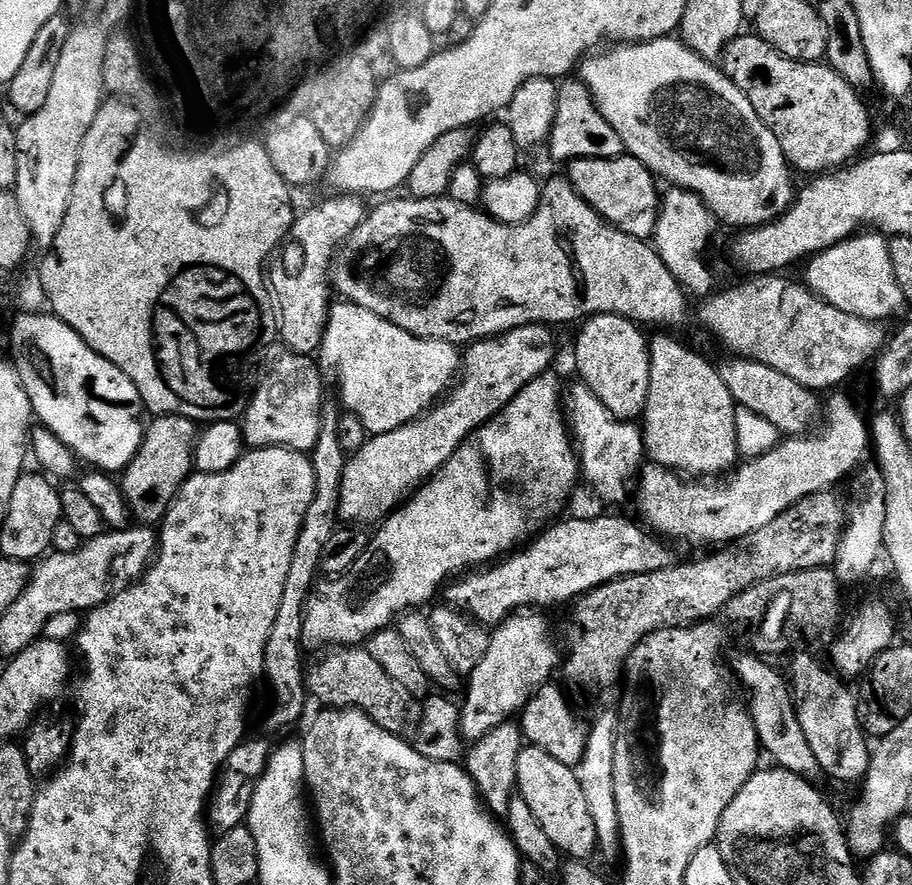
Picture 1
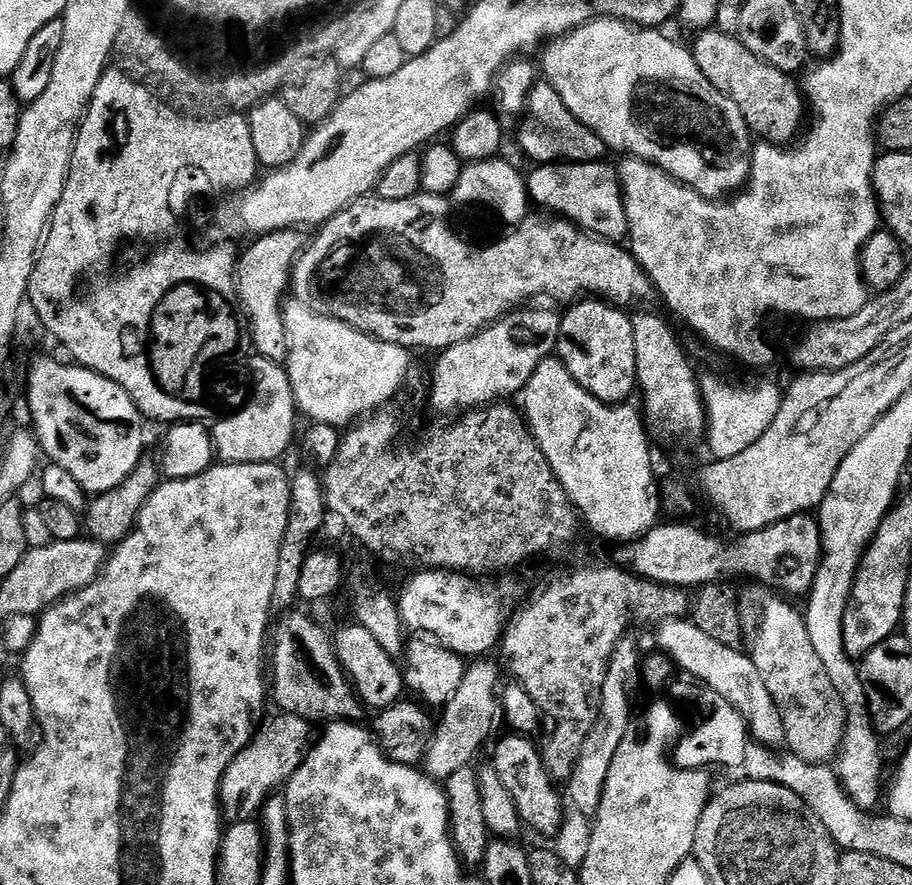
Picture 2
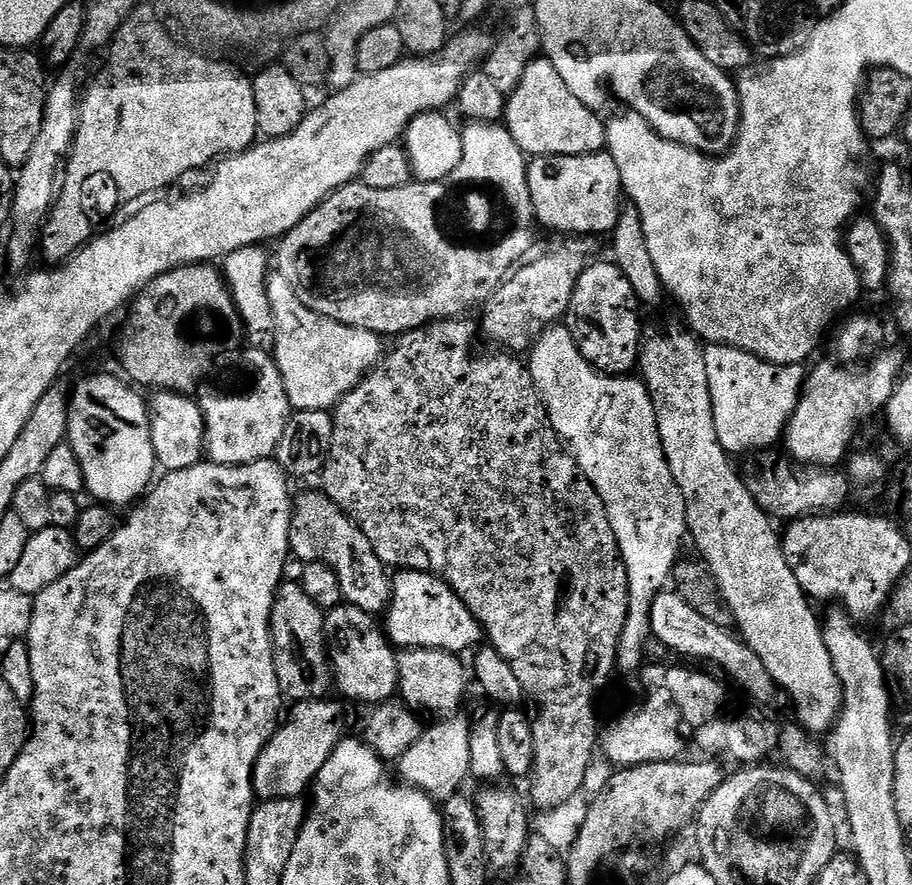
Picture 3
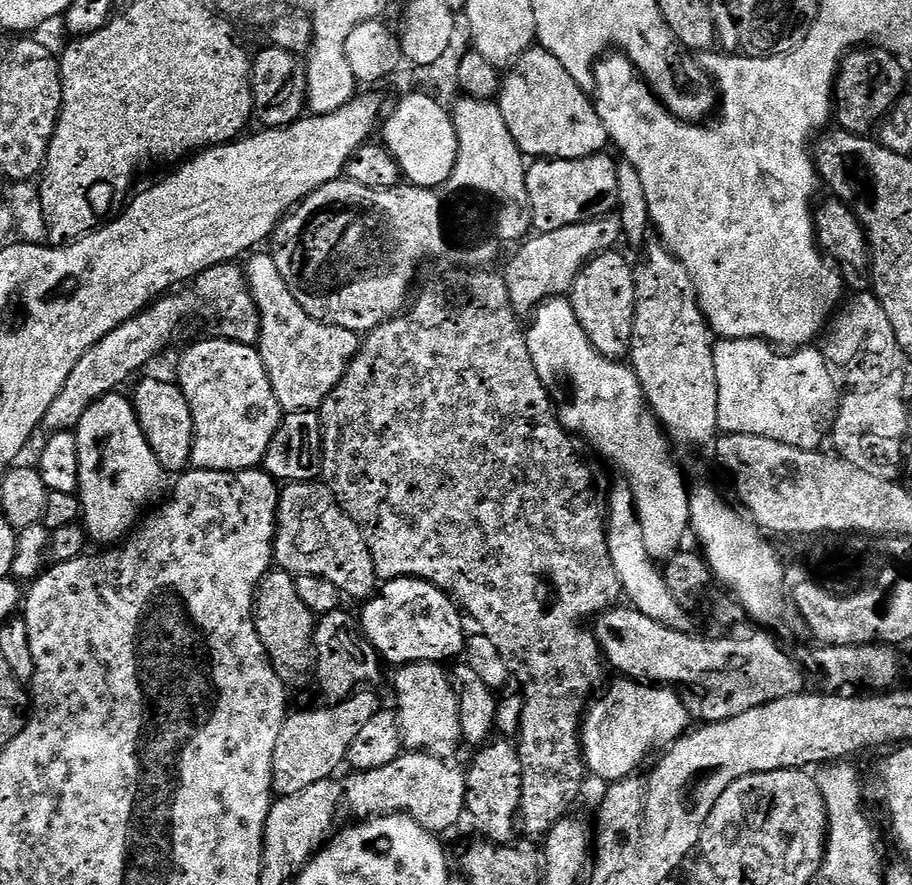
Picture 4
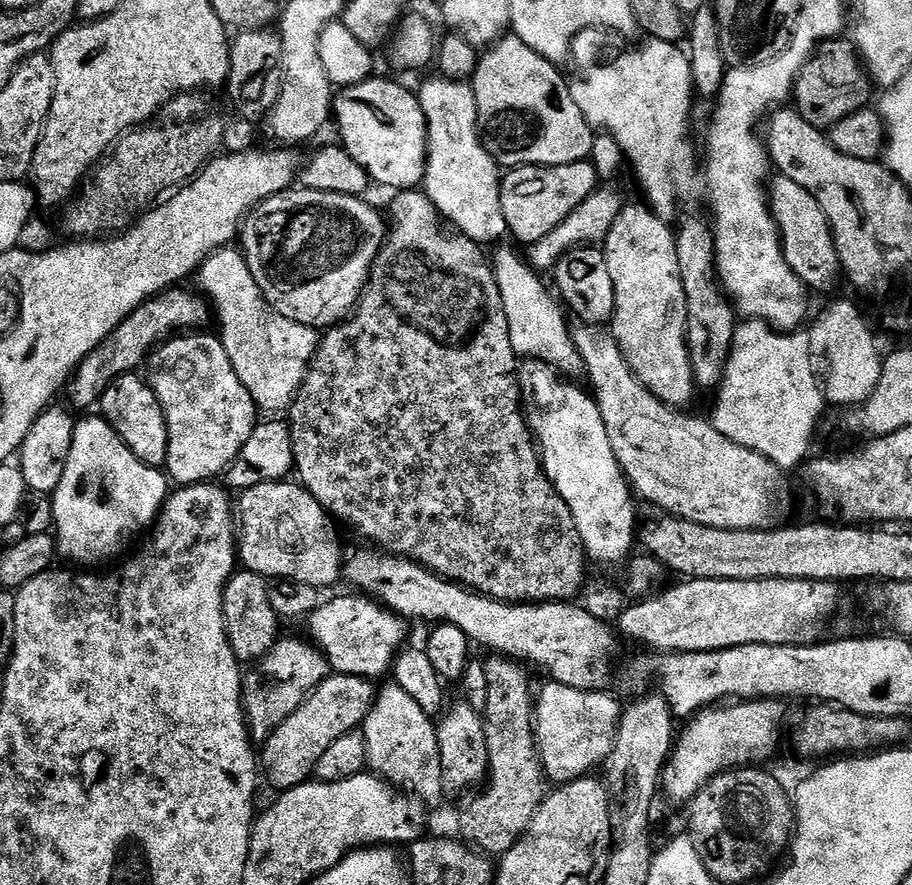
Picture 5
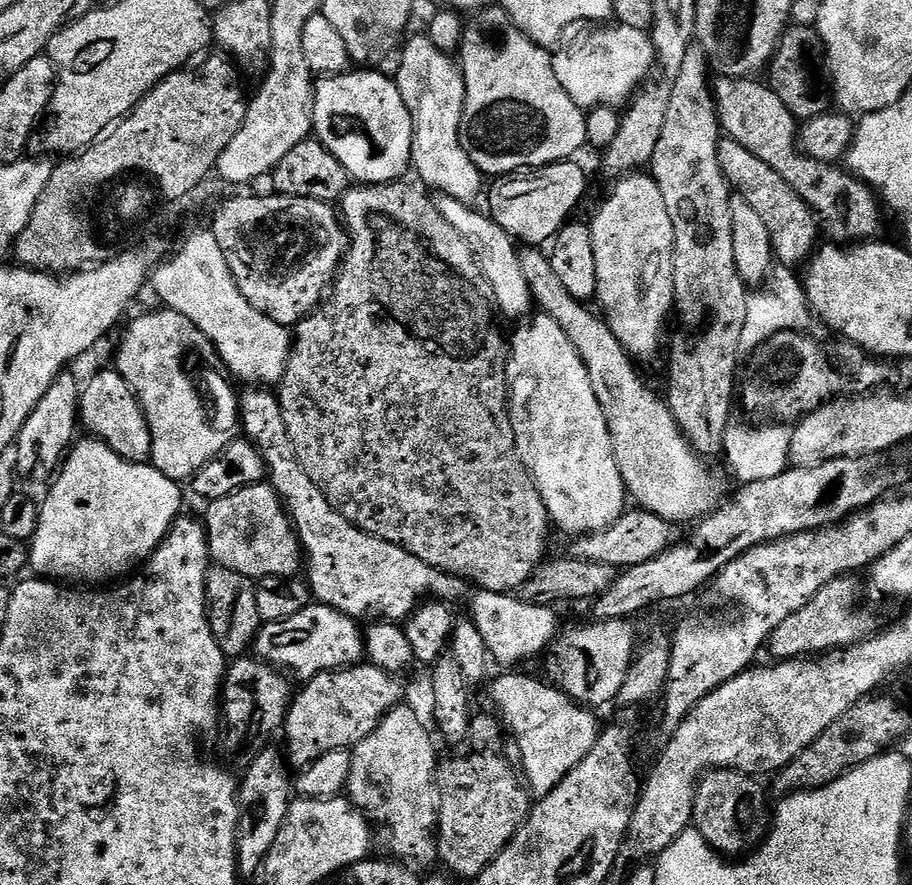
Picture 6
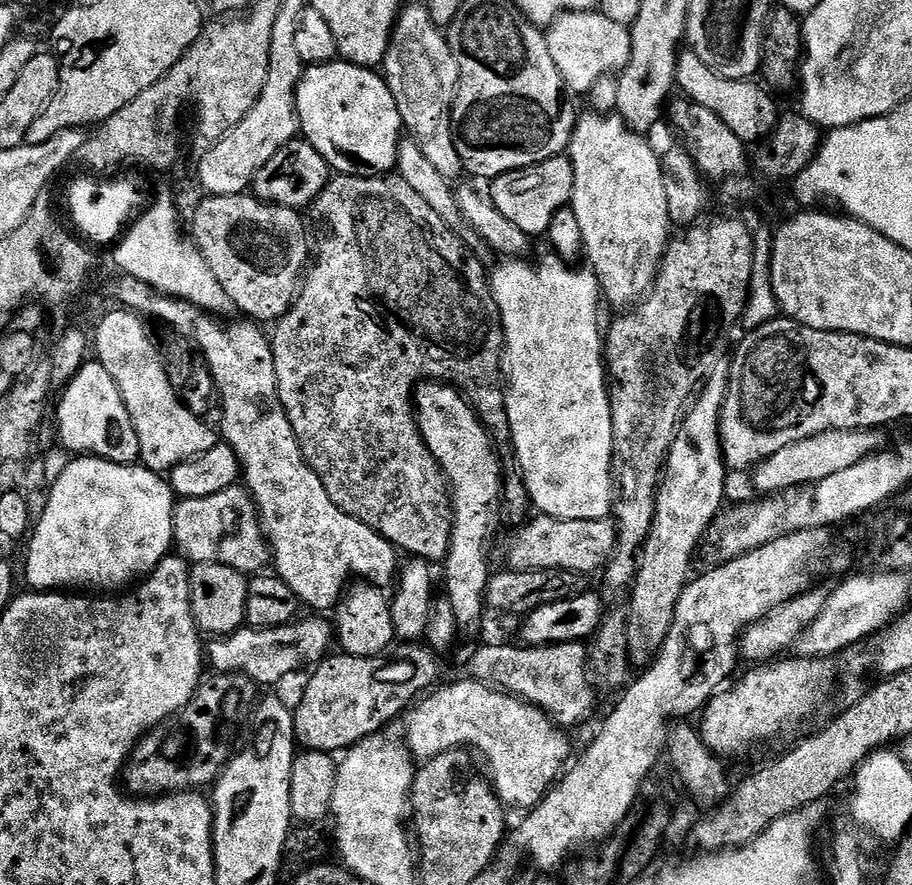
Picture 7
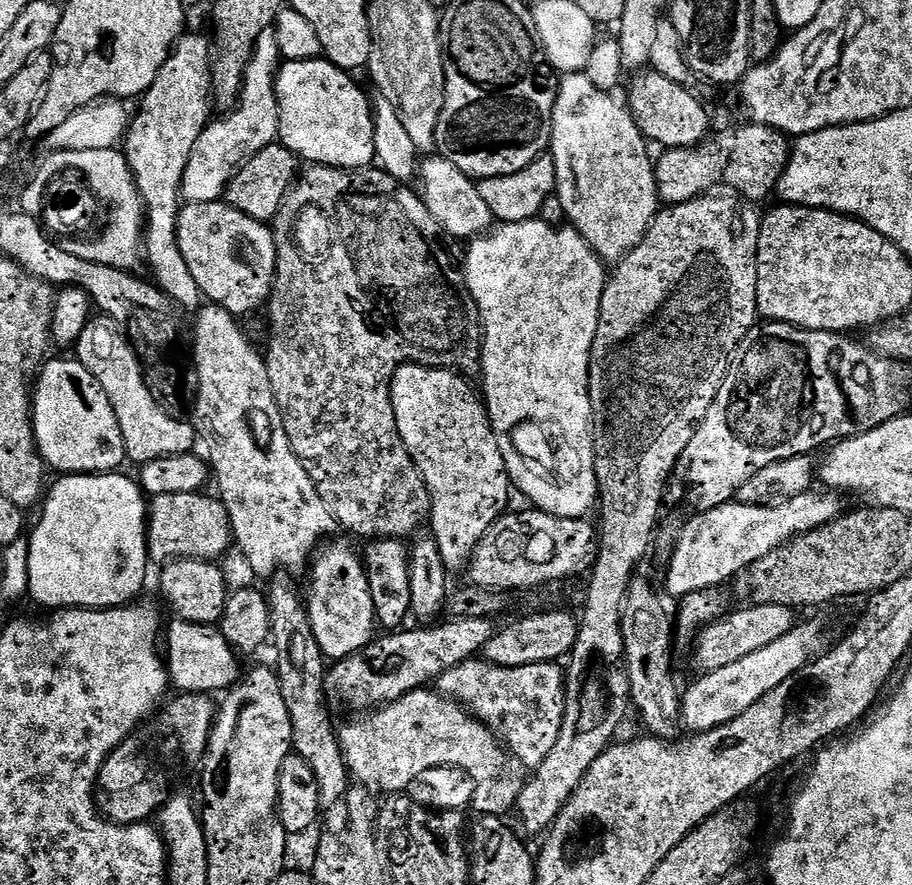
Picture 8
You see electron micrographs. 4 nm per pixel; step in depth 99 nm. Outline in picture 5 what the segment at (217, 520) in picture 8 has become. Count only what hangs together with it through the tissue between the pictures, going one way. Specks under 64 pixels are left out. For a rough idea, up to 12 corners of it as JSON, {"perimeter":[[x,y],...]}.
{"perimeter":[[296,482],[243,489],[238,560],[319,590],[346,556]]}

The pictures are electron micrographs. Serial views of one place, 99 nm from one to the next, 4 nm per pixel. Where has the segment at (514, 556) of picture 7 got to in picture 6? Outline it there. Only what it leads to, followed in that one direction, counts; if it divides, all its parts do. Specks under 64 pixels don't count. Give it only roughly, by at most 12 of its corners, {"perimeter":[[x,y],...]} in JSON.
{"perimeter":[[625,511],[575,537],[570,556],[617,570],[674,544],[658,514]]}

